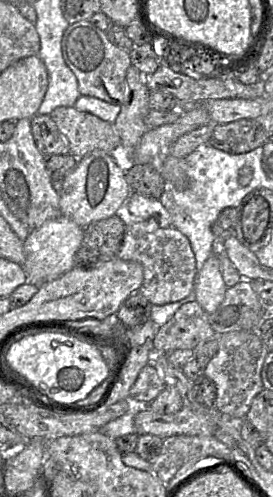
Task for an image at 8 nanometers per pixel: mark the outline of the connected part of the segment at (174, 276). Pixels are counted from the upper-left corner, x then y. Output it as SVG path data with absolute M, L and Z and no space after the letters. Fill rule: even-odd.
M127 218L123 241L117 257L135 261L143 267L141 293L152 305L165 305L186 298L193 290L197 275L196 260L188 238L174 227L161 228L155 219Z

